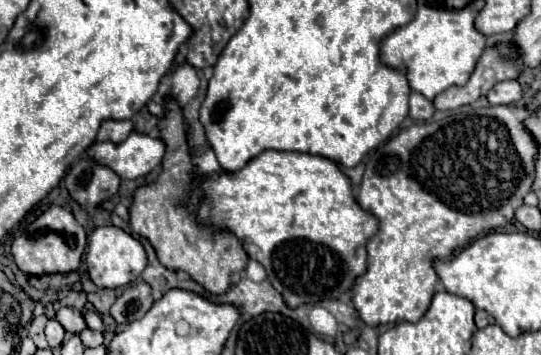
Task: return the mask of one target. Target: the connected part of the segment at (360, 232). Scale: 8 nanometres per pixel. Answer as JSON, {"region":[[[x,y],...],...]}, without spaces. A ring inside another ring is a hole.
{"region":[[[267,150],[249,160],[249,164],[235,174],[221,172],[217,182],[207,176],[197,184],[205,194],[197,216],[199,222],[231,230],[243,242],[249,258],[263,264],[271,286],[283,296],[287,308],[321,300],[341,300],[353,294],[353,282],[367,270],[365,242],[377,234],[377,218],[359,206],[351,194],[351,180],[333,160],[299,152]]]}

